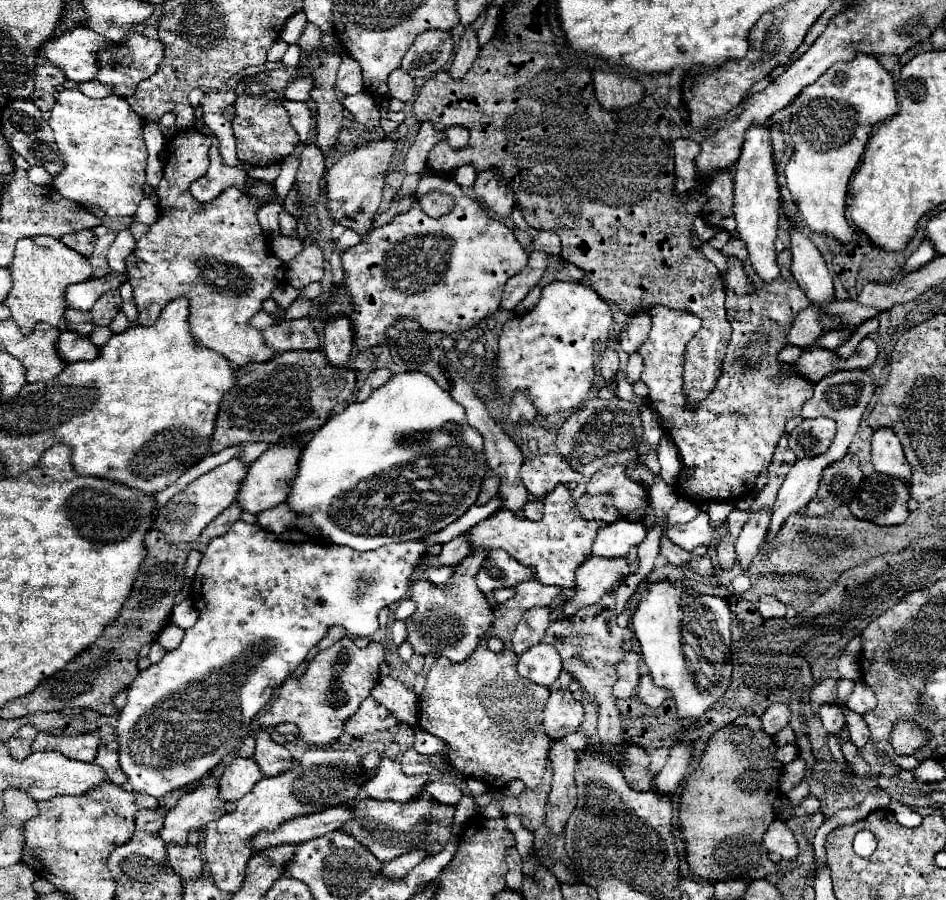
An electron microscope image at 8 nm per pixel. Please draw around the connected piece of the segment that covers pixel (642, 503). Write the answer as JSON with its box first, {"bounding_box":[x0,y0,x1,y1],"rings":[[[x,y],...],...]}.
{"bounding_box":[588,464,648,522],"rings":[[[624,464],[602,466],[590,480],[588,490],[590,496],[610,492],[614,496],[614,504],[620,510],[622,518],[630,522],[640,522],[648,508],[648,492],[642,484],[634,482],[626,474]]]}

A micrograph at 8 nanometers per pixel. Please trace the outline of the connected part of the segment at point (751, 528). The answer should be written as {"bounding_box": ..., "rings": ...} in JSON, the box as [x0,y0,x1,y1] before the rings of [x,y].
{"bounding_box":[734,508,772,568],"rings":[[[762,508],[762,510],[750,512],[748,522],[744,524],[744,528],[742,528],[742,532],[734,544],[742,568],[750,566],[750,560],[752,560],[752,556],[756,556],[758,546],[766,540],[770,516],[772,516],[772,508]]]}

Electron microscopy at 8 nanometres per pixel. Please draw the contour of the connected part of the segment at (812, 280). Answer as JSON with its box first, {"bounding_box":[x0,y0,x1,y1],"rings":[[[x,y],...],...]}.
{"bounding_box":[790,226,834,308],"rings":[[[790,226],[790,252],[792,252],[792,274],[798,280],[800,288],[808,294],[814,304],[822,308],[834,300],[832,276],[826,268],[826,262],[814,242],[798,228]]]}

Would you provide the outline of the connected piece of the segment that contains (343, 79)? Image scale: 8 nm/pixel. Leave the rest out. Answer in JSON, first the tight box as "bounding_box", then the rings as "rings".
{"bounding_box":[336,54,364,96],"rings":[[[348,54],[342,56],[342,62],[340,62],[340,68],[338,68],[336,88],[338,88],[344,96],[358,94],[358,92],[364,90],[362,68],[360,68],[360,64],[358,64],[352,56],[348,56]]]}

